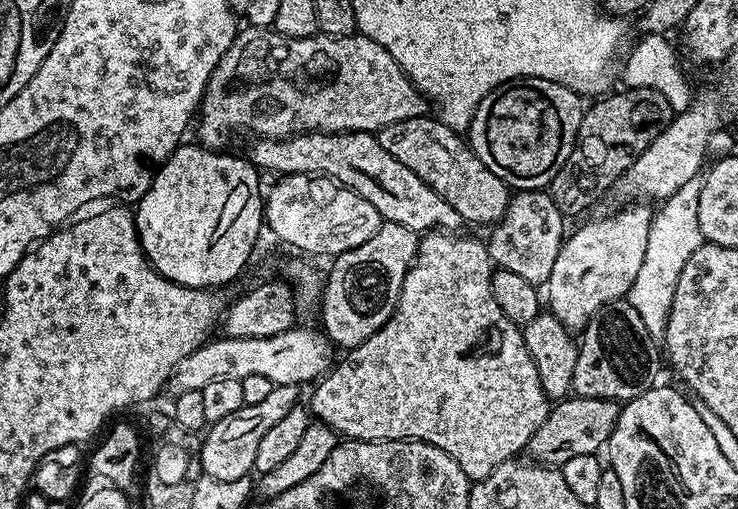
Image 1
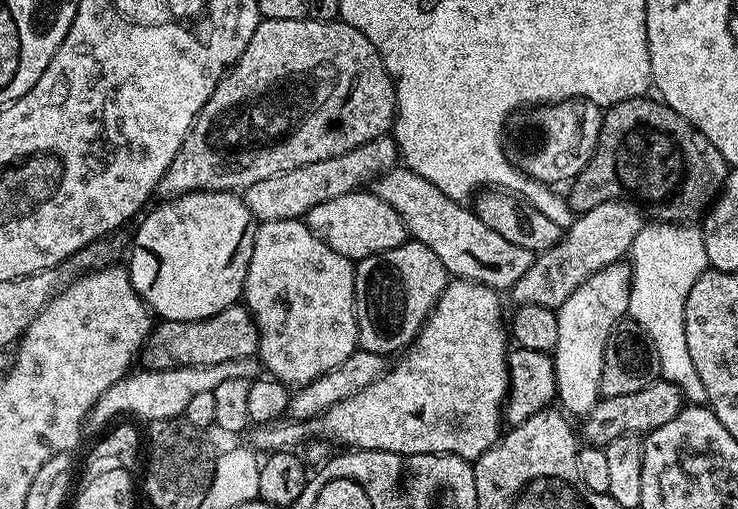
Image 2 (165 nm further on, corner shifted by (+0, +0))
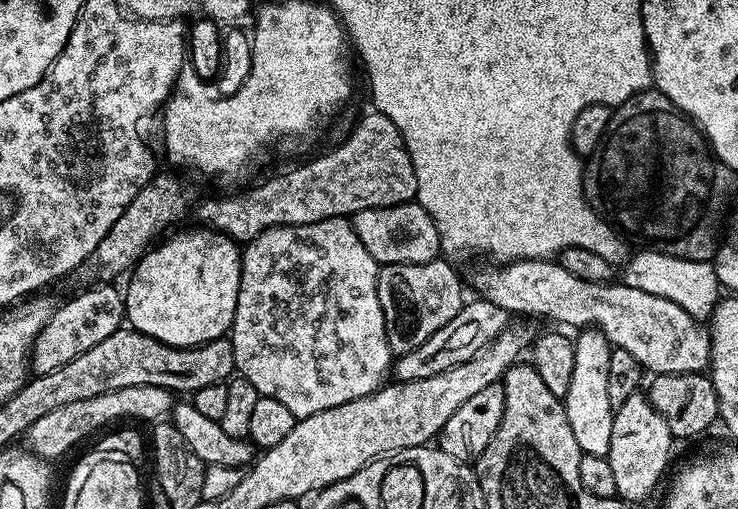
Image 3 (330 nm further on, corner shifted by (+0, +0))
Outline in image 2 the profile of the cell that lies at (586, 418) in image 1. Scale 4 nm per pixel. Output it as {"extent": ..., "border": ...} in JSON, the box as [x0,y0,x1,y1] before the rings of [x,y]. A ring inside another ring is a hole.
{"extent":[582,378,686,446],"border":[[[657,378],[652,381],[648,387],[642,390],[634,390],[634,394],[618,394],[618,398],[610,398],[605,396],[596,401],[594,407],[588,411],[588,415],[583,417],[584,432],[582,428],[582,436],[584,436],[589,445],[603,446],[609,444],[614,438],[619,436],[635,436],[637,434],[647,434],[658,430],[658,426],[666,426],[666,422],[670,422],[670,418],[674,418],[680,413],[681,408],[685,407],[686,399],[680,388],[670,381]]]}

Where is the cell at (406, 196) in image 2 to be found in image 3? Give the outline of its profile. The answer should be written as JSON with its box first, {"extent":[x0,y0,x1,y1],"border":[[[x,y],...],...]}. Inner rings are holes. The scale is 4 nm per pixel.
{"extent":[472,258,712,374],"border":[[[549,258],[546,260],[513,260],[505,263],[503,266],[492,266],[496,268],[480,268],[473,274],[472,278],[477,288],[479,295],[483,299],[494,302],[494,306],[502,306],[502,310],[506,310],[509,314],[516,314],[516,312],[522,312],[528,316],[545,316],[548,320],[557,320],[557,325],[567,326],[569,329],[576,328],[575,330],[588,330],[596,329],[603,332],[605,338],[612,343],[613,348],[625,348],[630,354],[634,354],[638,358],[641,368],[647,370],[652,374],[659,374],[665,372],[666,374],[682,374],[683,372],[704,372],[709,367],[712,359],[712,338],[709,329],[705,327],[699,319],[691,316],[682,306],[678,306],[676,302],[672,302],[668,298],[659,297],[656,294],[646,293],[645,290],[635,289],[634,286],[630,286],[623,282],[609,282],[607,284],[595,284],[594,282],[586,282],[582,278],[578,278],[574,274],[570,274],[570,270],[566,270],[555,259]]]}

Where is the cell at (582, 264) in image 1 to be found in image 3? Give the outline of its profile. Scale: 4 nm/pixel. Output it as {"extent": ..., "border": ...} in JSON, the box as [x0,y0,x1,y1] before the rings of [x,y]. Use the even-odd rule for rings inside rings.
{"extent":[562,330,614,456],"border":[[[599,330],[581,331],[575,337],[574,343],[576,345],[574,350],[574,378],[570,378],[570,390],[566,390],[566,394],[562,398],[564,409],[566,410],[566,418],[570,422],[570,430],[574,430],[574,439],[578,442],[581,453],[607,456],[610,450],[610,426],[612,425],[612,414],[614,411],[609,393],[612,343]]]}

